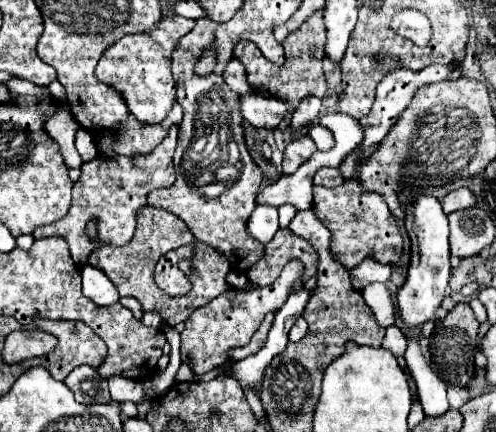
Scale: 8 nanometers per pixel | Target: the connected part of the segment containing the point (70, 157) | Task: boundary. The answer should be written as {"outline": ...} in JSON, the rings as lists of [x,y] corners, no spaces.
{"outline":[[[59,104],[55,114],[51,114],[43,122],[43,130],[51,140],[55,140],[59,144],[59,150],[65,158],[65,164],[69,168],[81,168],[83,160],[81,160],[81,156],[73,144],[75,134],[79,130],[79,124],[73,120],[73,116],[69,116],[69,110],[63,104]]]}

